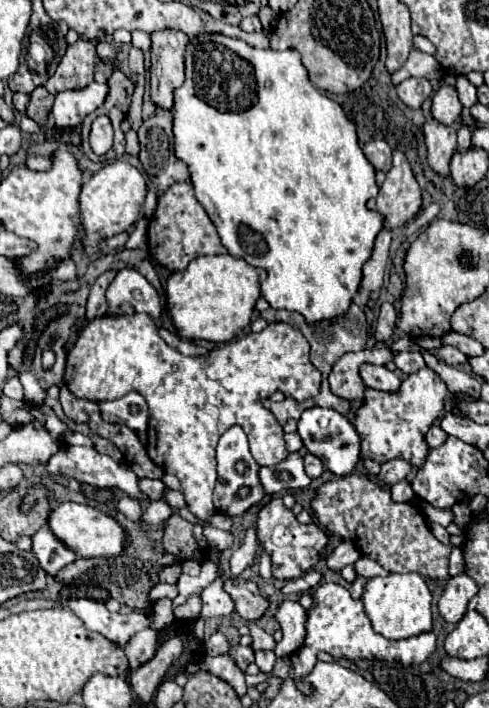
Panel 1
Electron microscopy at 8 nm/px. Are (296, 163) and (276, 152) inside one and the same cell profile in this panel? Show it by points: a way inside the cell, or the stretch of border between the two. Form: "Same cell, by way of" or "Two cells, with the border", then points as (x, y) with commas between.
Same cell, by way of (284, 161)

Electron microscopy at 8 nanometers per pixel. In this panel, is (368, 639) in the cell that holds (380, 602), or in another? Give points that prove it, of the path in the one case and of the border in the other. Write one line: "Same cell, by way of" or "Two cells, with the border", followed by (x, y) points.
Two cells, with the border (362, 599), (364, 612), (370, 618), (370, 622), (372, 622), (372, 626), (378, 634), (382, 634), (388, 640), (403, 640), (411, 637)

